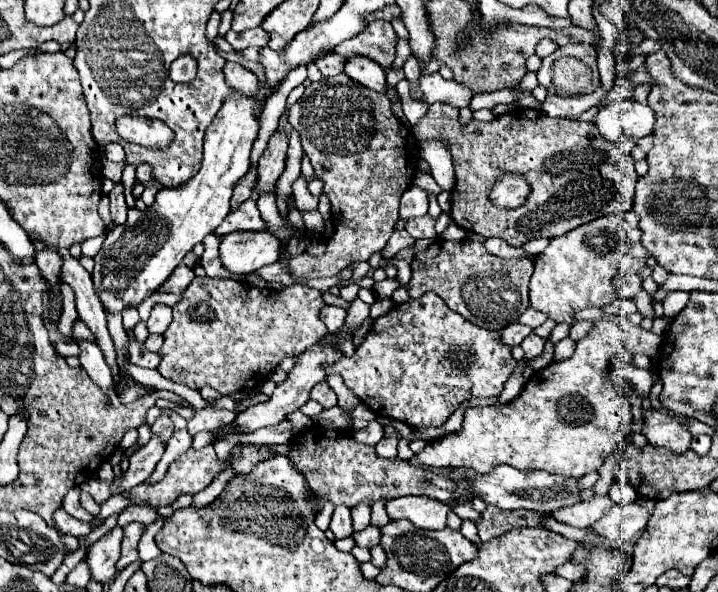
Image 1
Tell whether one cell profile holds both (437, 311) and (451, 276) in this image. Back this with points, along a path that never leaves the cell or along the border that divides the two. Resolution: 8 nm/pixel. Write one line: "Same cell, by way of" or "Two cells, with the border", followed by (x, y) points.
Two cells, with the border (411, 299), (419, 299), (423, 297), (425, 292), (433, 291), (453, 312), (460, 314), (468, 323), (474, 324), (479, 328), (500, 331)

